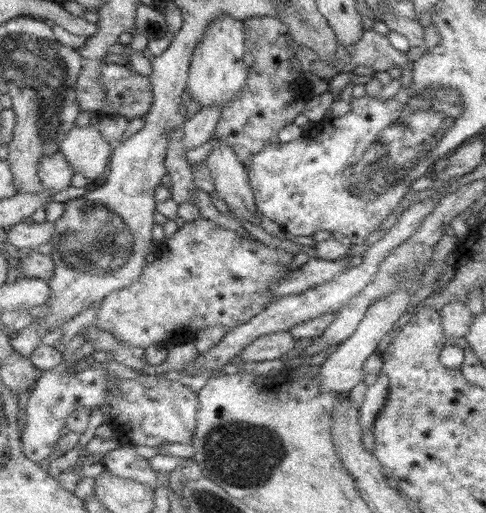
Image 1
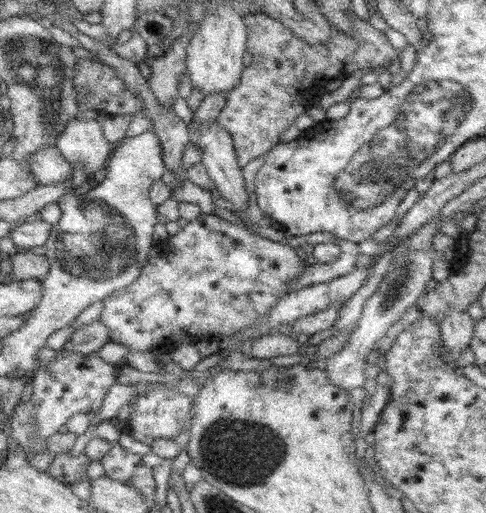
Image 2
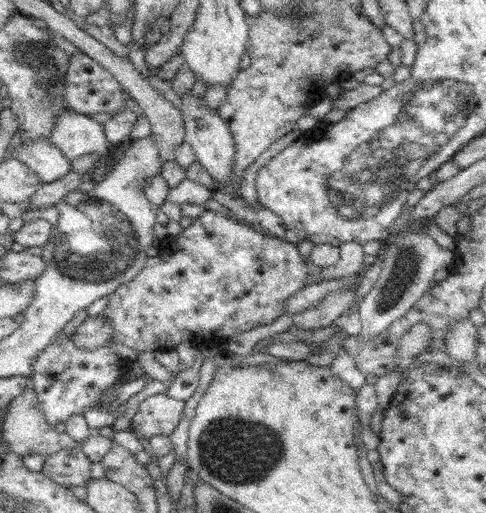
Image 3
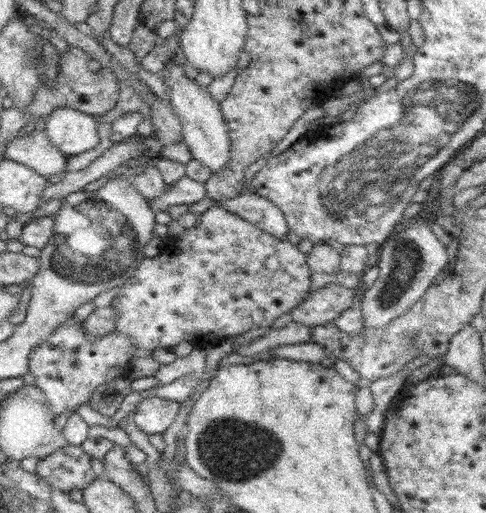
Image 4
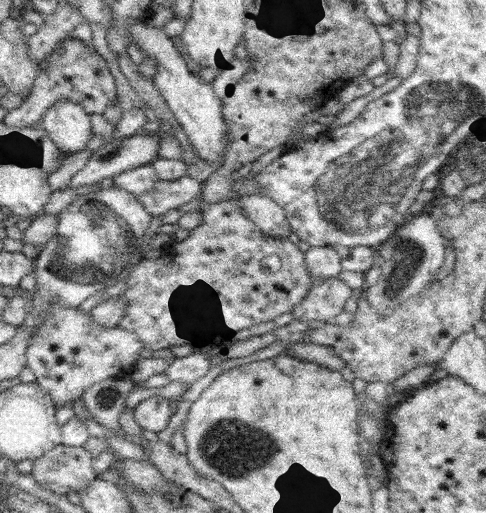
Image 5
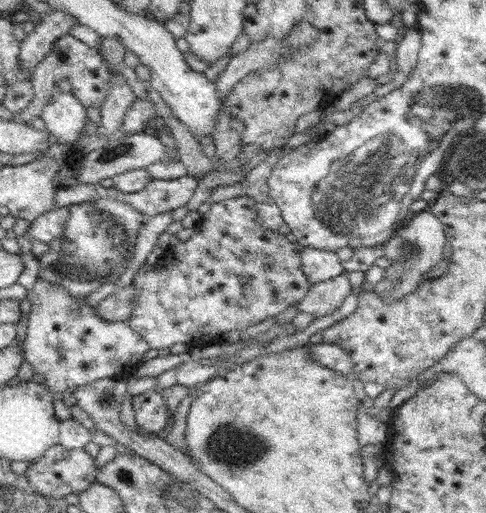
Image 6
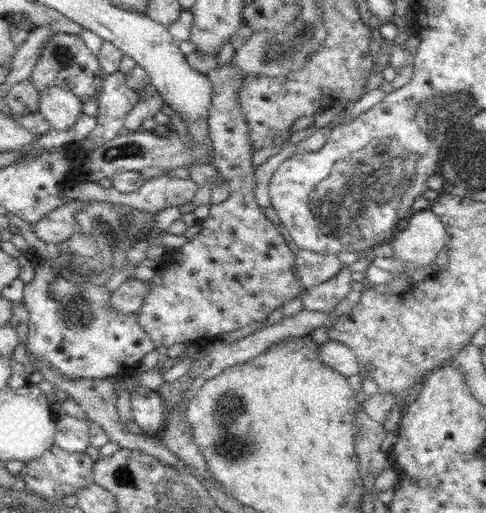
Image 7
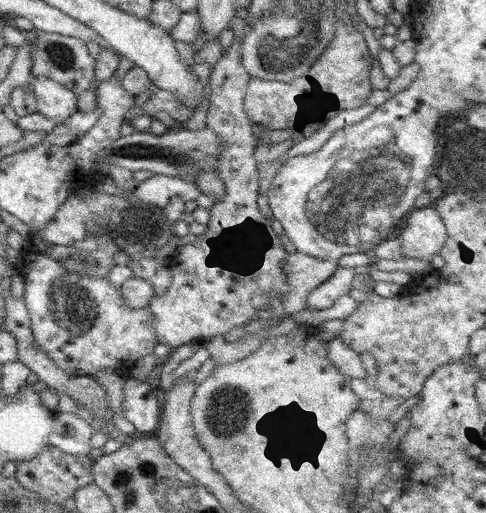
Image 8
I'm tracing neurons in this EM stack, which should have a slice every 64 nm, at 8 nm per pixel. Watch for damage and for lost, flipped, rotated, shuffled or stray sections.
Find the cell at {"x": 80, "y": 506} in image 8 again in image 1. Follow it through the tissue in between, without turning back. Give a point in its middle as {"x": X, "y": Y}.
{"x": 131, "y": 501}

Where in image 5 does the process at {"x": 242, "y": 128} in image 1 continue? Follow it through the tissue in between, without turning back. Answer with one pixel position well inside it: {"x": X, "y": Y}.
{"x": 288, "y": 79}

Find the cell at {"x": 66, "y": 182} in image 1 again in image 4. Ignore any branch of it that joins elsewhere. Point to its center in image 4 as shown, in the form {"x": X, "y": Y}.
{"x": 35, "y": 150}

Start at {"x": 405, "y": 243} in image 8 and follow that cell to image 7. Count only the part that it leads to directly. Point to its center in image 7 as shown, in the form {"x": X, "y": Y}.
{"x": 421, "y": 238}

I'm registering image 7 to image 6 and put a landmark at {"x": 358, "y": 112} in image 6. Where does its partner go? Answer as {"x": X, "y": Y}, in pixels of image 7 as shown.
{"x": 358, "y": 112}

